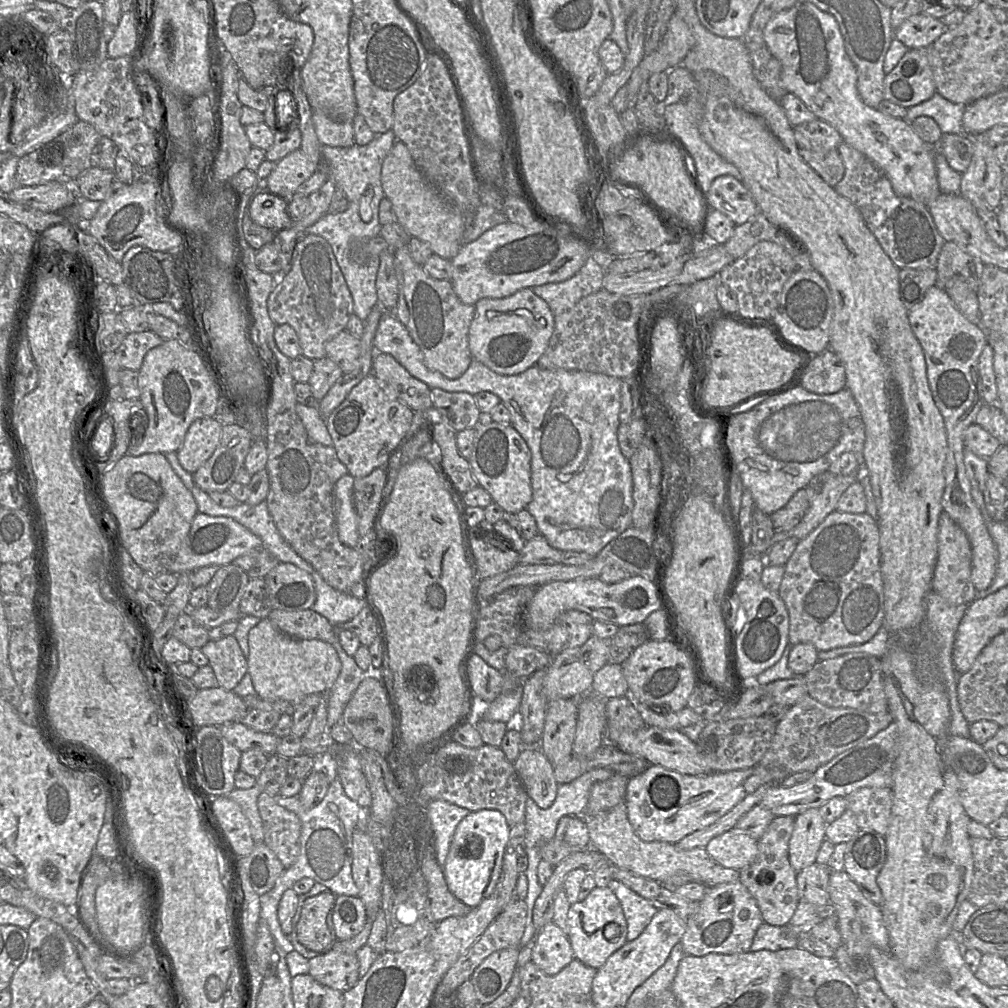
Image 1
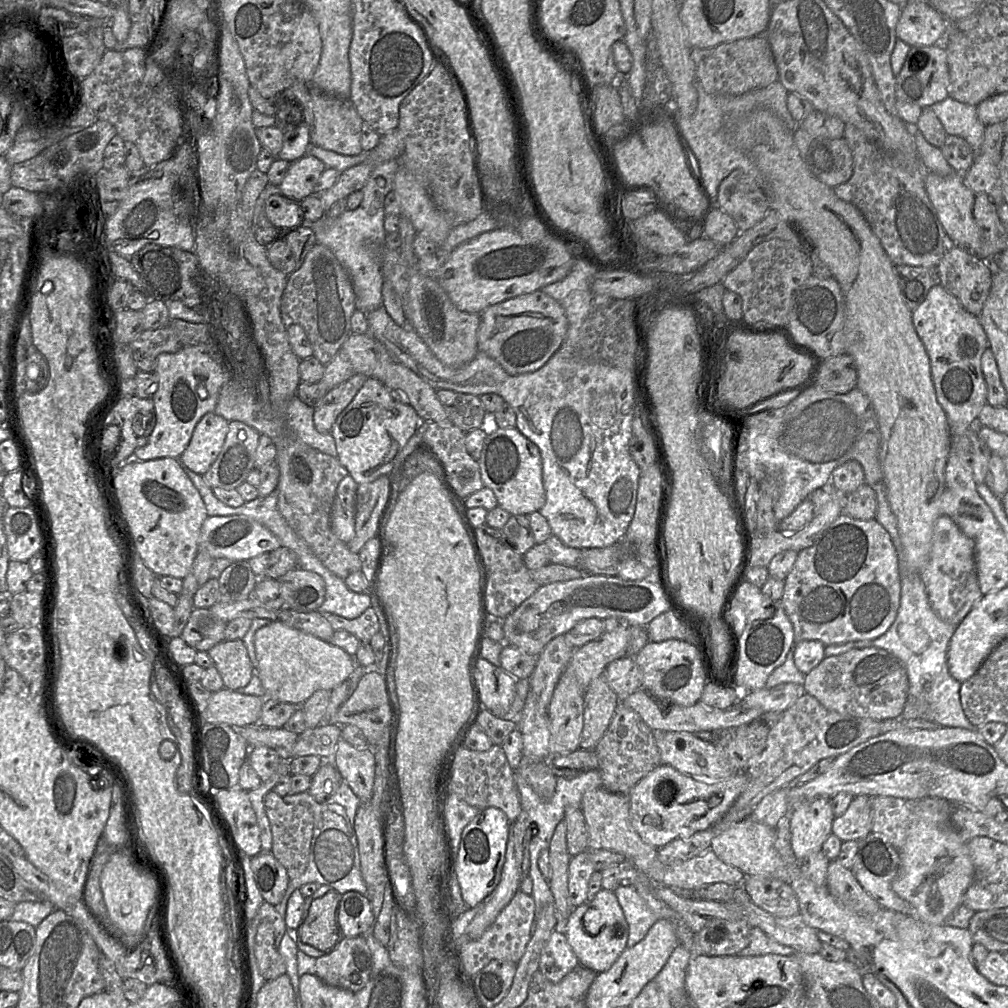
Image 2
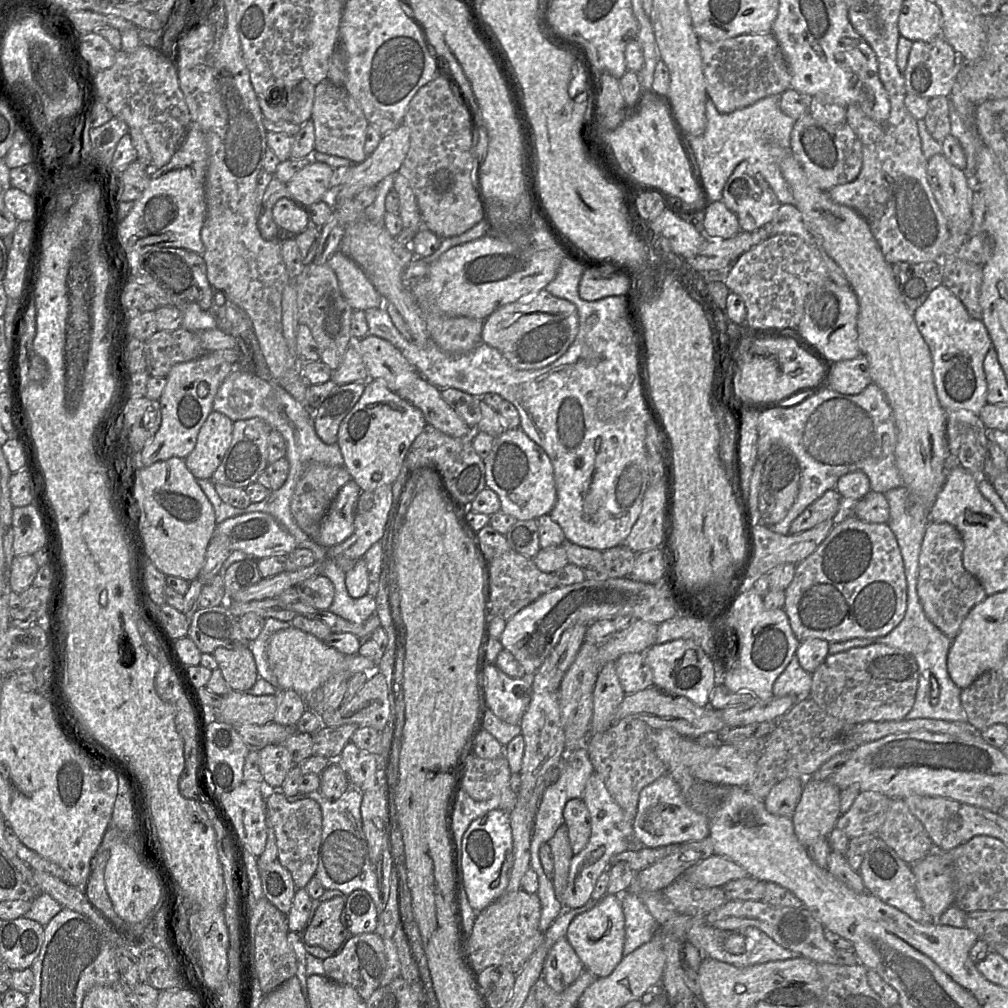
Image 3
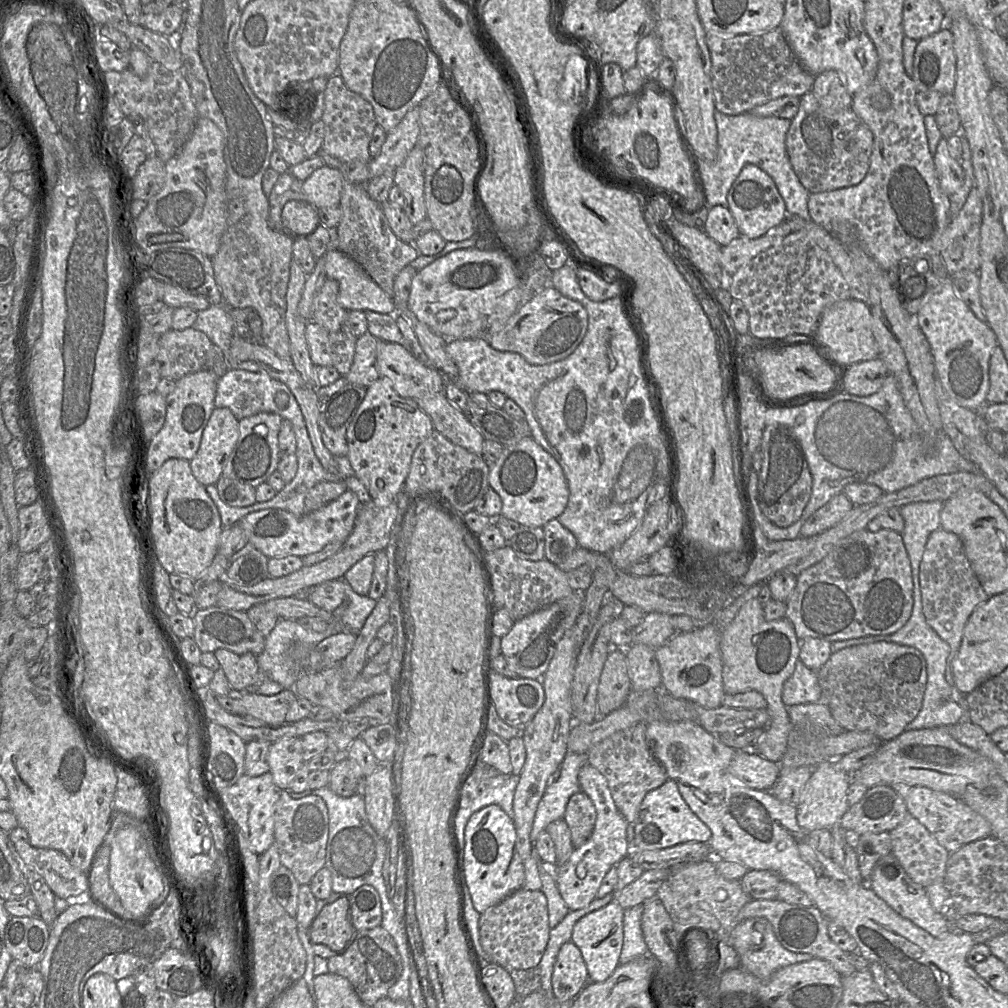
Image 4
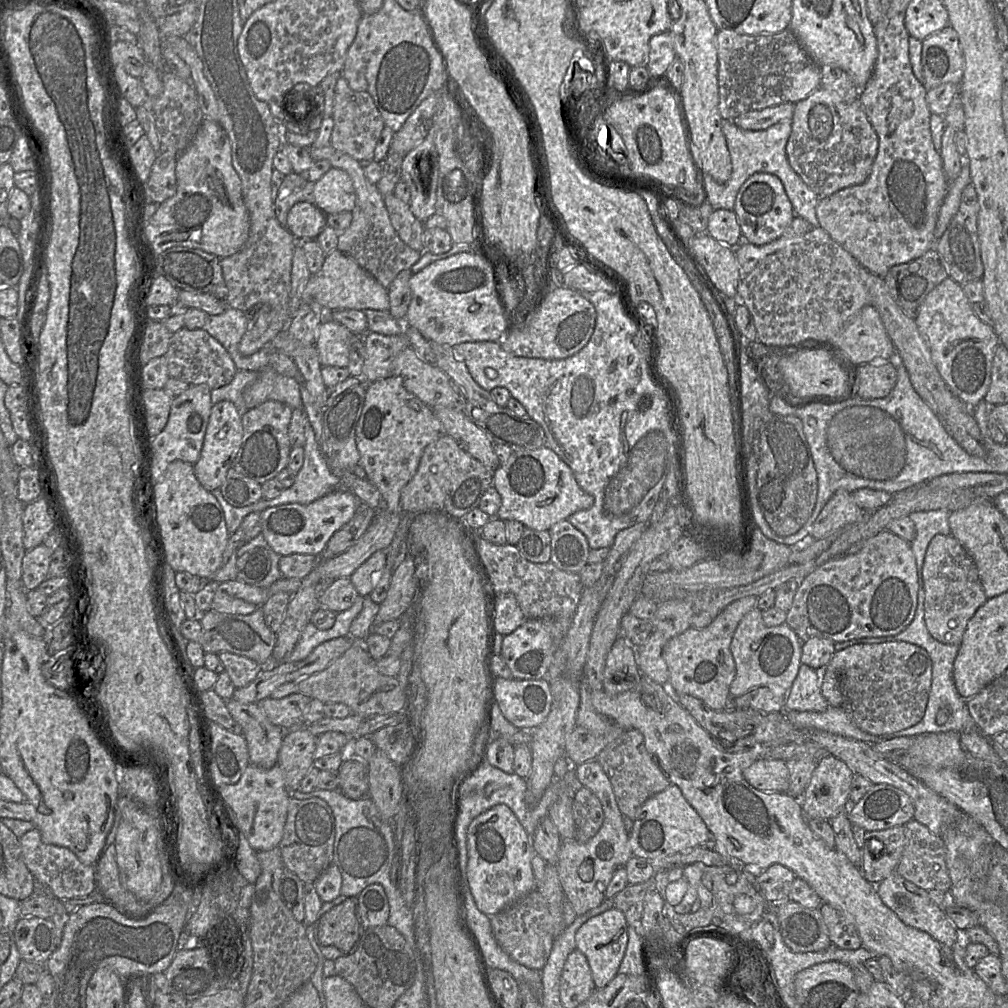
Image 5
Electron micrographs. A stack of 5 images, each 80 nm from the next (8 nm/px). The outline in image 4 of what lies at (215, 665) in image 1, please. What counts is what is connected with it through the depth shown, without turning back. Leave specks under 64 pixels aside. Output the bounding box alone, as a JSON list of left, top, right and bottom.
[214,648,259,692]

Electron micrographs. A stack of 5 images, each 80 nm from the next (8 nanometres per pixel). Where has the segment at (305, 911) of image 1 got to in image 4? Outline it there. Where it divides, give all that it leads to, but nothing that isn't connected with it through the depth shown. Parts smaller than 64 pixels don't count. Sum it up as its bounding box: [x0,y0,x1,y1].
[309,897,356,953]

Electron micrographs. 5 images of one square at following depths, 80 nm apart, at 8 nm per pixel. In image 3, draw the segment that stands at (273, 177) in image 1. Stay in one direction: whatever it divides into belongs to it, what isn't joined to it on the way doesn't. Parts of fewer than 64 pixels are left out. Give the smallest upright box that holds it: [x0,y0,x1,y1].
[287,161,333,207]

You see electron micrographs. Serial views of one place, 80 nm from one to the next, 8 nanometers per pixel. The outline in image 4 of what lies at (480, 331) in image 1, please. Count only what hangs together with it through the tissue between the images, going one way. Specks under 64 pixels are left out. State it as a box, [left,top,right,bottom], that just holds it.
[486,286,587,364]

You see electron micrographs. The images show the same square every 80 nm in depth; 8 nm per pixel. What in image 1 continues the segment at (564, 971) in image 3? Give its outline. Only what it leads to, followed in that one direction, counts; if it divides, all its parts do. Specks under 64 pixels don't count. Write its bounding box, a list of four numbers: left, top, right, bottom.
[531,922,574,975]

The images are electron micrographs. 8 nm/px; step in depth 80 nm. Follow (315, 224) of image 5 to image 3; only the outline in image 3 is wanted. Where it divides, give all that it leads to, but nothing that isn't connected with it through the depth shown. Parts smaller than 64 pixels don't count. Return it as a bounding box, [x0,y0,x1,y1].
[272,199,311,235]

